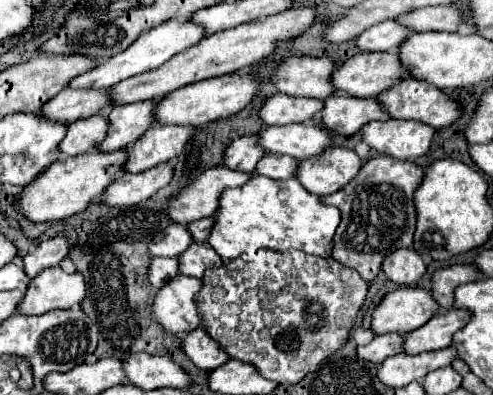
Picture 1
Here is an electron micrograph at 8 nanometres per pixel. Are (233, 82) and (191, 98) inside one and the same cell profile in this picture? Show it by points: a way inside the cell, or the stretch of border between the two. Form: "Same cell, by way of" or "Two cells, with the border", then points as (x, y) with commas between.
Same cell, by way of (218, 93)

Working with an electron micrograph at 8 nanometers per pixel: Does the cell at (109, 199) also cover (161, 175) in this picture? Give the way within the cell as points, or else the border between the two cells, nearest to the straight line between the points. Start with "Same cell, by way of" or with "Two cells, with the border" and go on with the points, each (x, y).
Same cell, by way of (119, 199), (154, 184)

